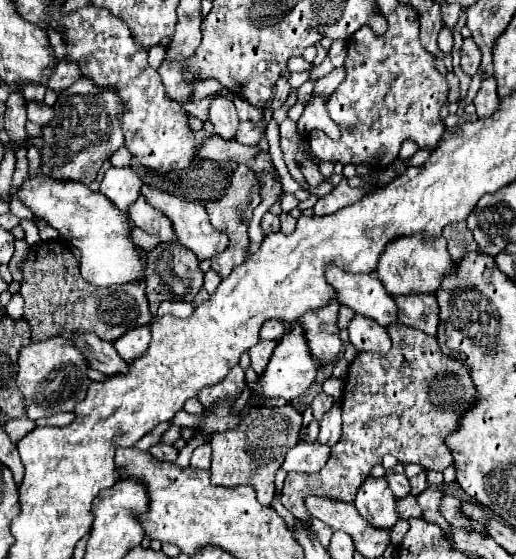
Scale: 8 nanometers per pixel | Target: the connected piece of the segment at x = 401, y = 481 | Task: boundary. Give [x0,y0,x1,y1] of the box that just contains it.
[386,474,410,498]

